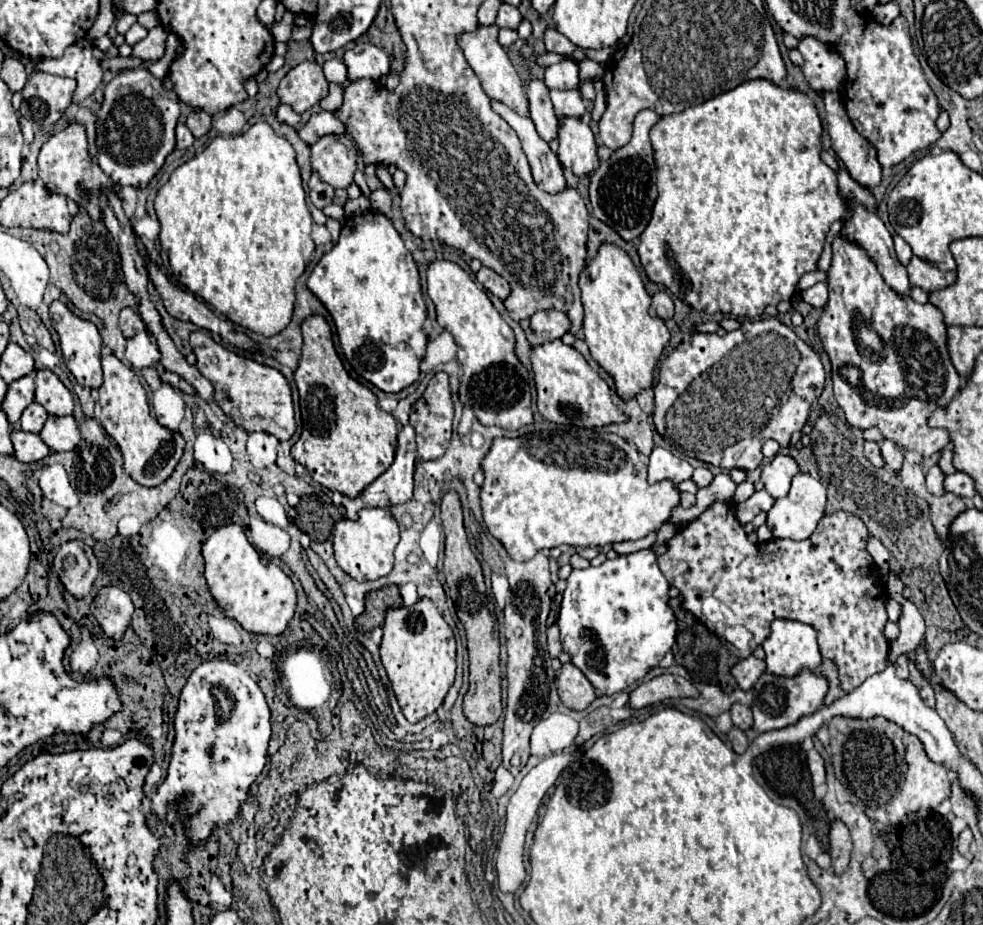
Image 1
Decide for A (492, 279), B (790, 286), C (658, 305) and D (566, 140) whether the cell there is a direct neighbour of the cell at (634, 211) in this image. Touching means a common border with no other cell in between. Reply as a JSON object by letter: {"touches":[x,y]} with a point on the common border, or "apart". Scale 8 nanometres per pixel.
{"A":"apart","B":{"touches":[655,176]},"C":"apart","D":{"touches":[594,170]}}

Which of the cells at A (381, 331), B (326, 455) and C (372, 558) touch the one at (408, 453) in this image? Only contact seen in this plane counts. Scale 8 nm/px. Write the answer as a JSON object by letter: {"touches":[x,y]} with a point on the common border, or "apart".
{"A":"apart","B":{"touches":[383,471]},"C":{"touches":[362,508]}}

